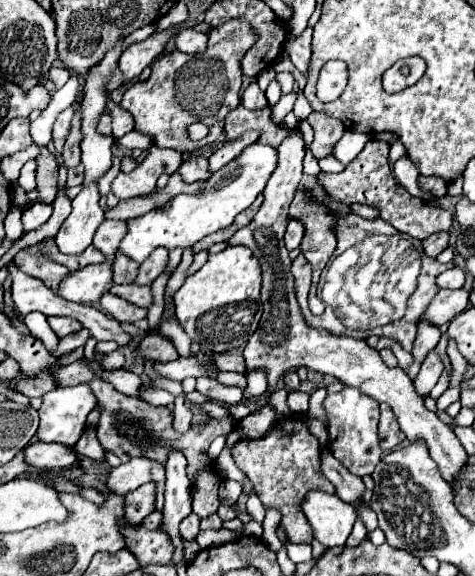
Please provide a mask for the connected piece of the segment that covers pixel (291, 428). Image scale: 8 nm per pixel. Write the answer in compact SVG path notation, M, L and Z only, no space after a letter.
M292 413L282 417L274 423L274 427L260 439L240 439L232 449L232 457L254 485L256 495L260 497L266 509L278 509L282 513L280 527L286 531L288 539L294 543L310 543L312 531L306 515L302 513L302 499L306 491L320 489L334 493L336 489L330 487L330 481L322 473L322 457L320 457L320 443L310 433L306 425L304 413Z

